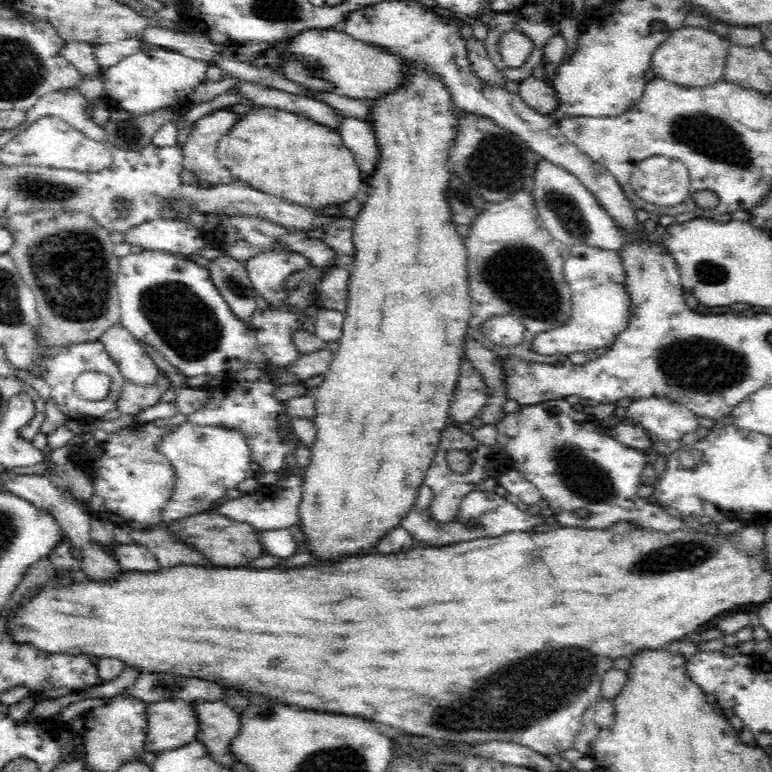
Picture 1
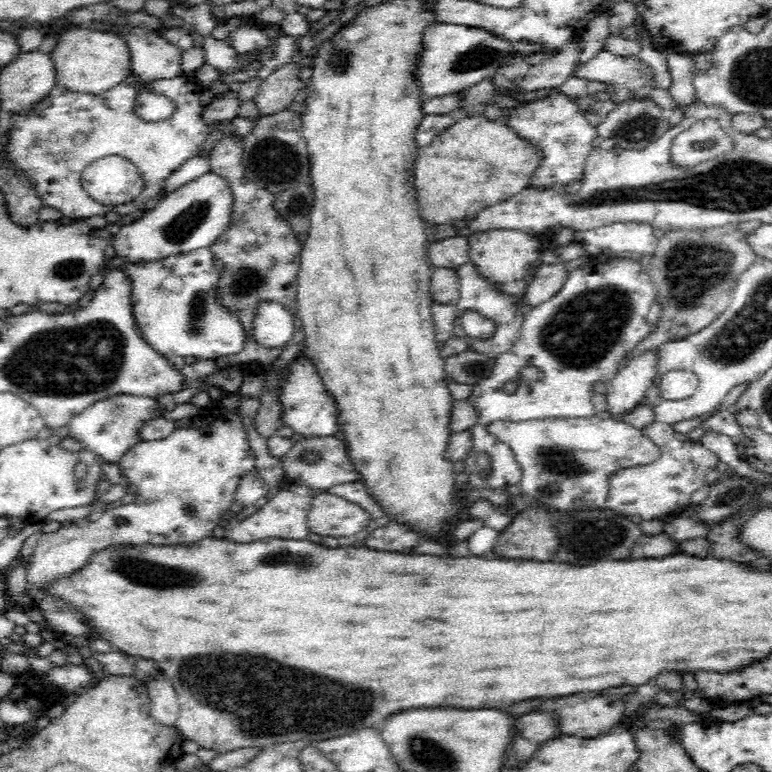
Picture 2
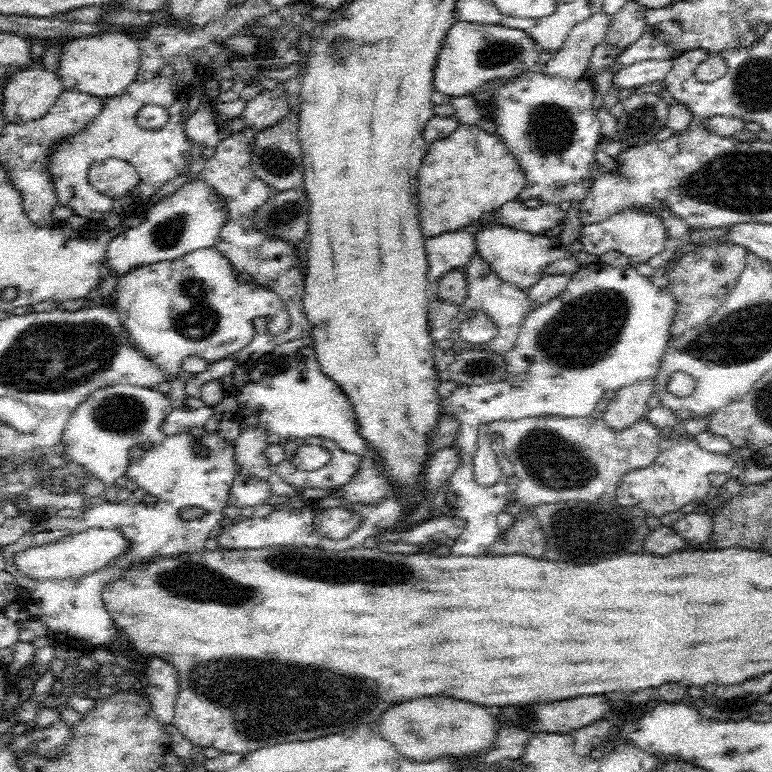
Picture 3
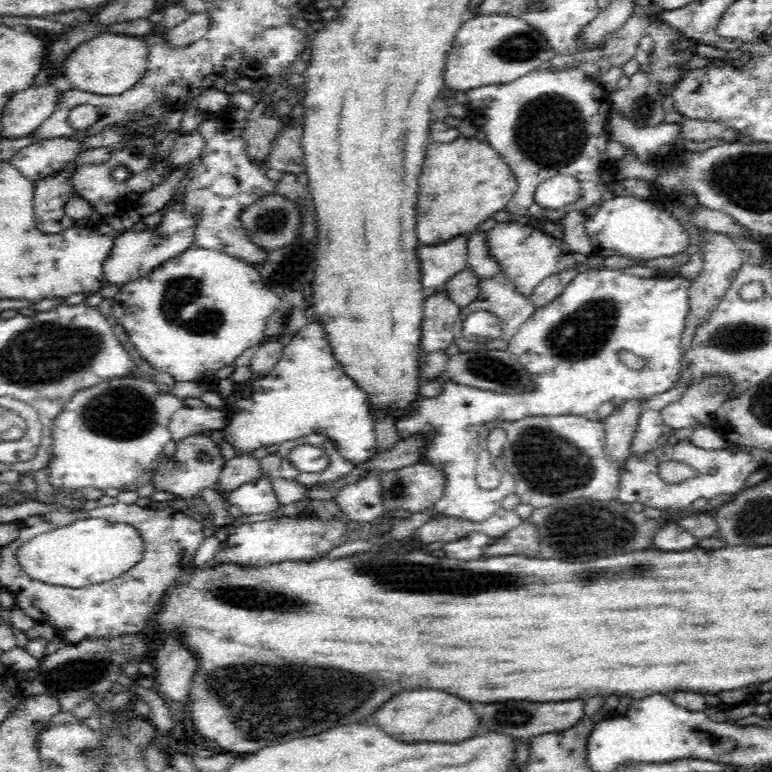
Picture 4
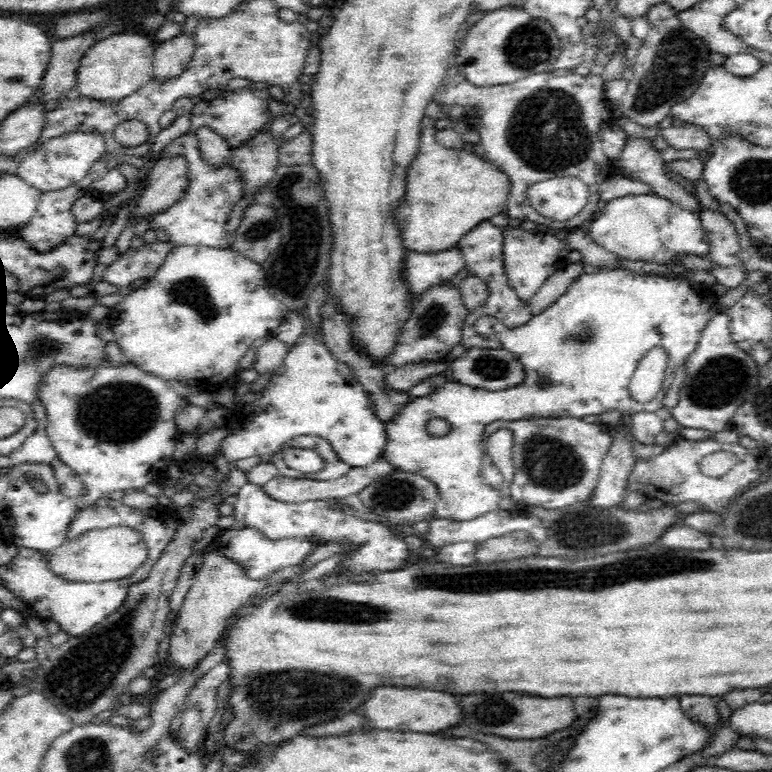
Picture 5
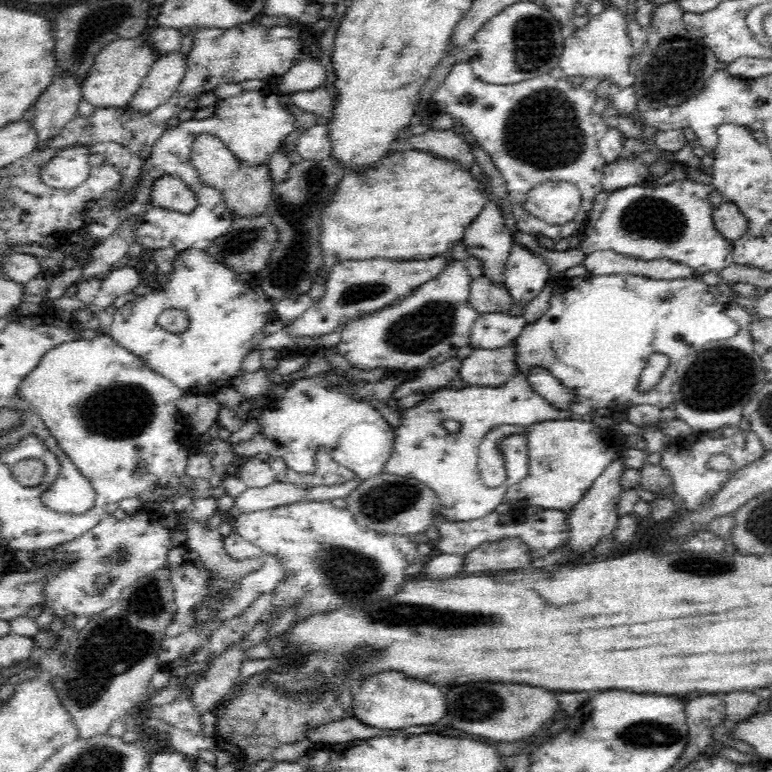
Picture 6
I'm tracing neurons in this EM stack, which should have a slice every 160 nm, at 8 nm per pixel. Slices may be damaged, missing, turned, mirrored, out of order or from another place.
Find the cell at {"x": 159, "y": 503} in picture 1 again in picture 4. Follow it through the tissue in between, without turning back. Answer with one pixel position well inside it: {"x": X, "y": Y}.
{"x": 640, "y": 482}

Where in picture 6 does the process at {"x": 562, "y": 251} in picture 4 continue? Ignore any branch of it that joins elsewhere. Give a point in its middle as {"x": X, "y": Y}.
{"x": 527, "y": 273}

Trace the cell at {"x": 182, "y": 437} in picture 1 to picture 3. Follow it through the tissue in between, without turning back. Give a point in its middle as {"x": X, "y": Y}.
{"x": 579, "y": 460}

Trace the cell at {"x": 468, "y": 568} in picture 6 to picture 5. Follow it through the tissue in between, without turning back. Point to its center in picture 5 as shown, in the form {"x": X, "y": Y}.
{"x": 513, "y": 546}

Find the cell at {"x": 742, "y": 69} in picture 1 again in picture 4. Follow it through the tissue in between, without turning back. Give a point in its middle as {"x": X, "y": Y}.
{"x": 29, "y": 109}

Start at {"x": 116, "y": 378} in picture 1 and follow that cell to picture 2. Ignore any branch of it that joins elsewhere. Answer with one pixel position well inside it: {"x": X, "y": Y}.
{"x": 744, "y": 343}

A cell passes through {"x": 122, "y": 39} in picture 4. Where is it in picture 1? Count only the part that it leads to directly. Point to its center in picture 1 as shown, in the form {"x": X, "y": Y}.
{"x": 690, "y": 58}

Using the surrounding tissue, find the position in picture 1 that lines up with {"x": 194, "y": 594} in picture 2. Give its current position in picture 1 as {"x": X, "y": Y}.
{"x": 577, "y": 594}

